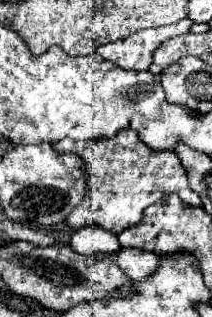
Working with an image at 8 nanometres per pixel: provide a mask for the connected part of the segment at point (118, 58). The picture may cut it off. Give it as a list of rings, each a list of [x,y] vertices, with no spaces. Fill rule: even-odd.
[[[183,18],[181,24],[175,26],[161,26],[157,30],[139,30],[137,34],[101,46],[97,52],[125,70],[147,70],[149,64],[153,62],[153,52],[161,46],[161,42],[165,38],[175,36],[177,32],[183,34],[187,24],[191,24],[189,18]]]

